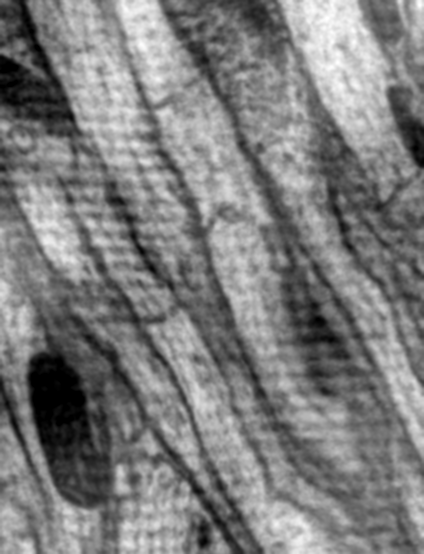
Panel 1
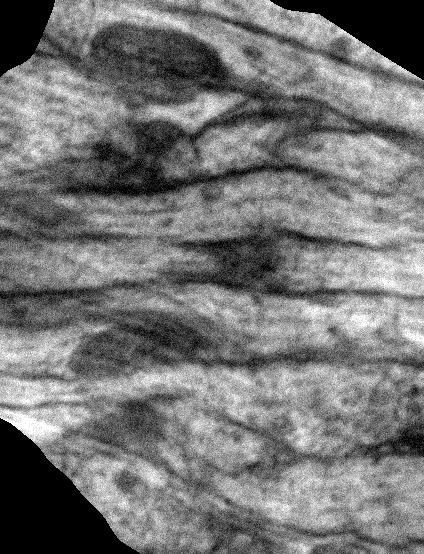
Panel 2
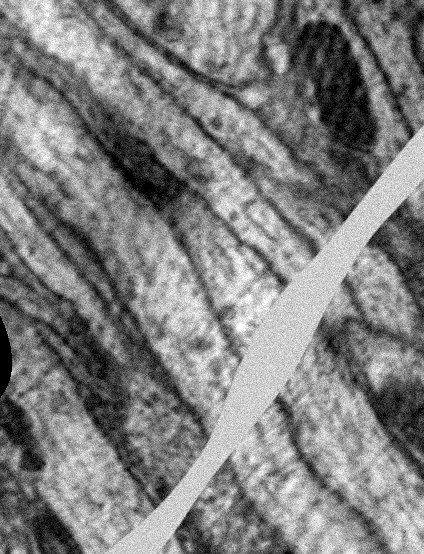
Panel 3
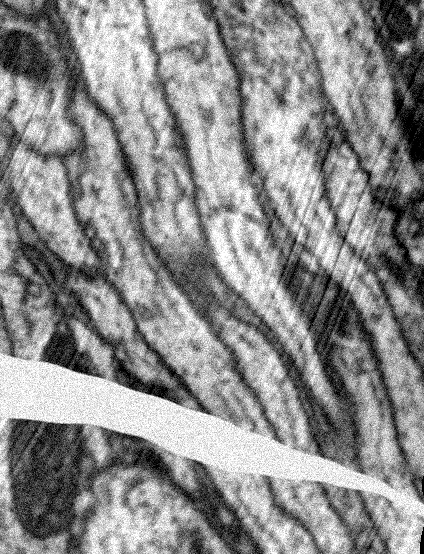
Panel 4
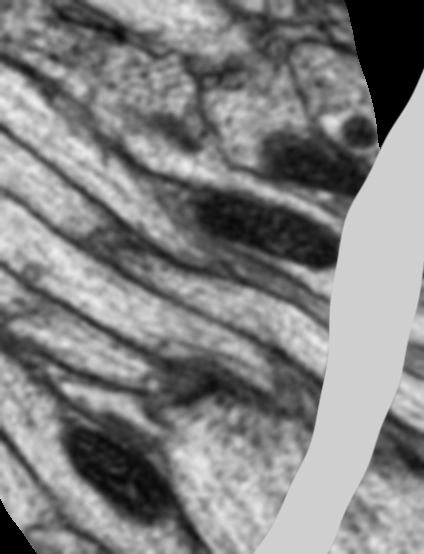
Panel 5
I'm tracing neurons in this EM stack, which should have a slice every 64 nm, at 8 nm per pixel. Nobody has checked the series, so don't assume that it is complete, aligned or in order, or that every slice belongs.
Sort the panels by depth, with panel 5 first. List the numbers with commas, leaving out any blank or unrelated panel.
5, 2, 4, 1, 3

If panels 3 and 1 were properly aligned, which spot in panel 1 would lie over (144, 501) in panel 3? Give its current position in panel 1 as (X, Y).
(298, 47)

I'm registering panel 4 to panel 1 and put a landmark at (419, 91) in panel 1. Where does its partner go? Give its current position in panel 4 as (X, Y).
(423, 83)

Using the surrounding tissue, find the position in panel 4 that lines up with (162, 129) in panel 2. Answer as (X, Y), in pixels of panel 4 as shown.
(119, 375)

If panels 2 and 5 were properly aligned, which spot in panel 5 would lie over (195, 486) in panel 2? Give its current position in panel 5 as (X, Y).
(296, 98)

